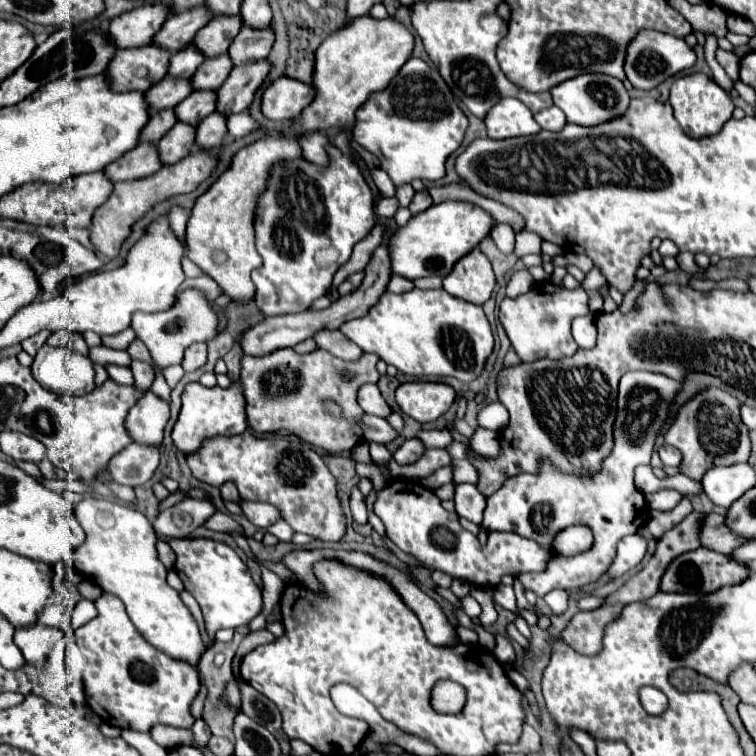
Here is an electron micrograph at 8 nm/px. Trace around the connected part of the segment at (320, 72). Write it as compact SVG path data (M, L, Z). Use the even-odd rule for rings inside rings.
M364 15L334 31L316 51L312 85L318 93L314 101L302 111L302 115L294 119L294 125L288 133L300 135L334 125L350 129L354 125L354 111L368 99L370 93L384 89L392 81L404 61L408 61L408 57L412 55L412 49L414 35L396 17L374 19L370 15Z

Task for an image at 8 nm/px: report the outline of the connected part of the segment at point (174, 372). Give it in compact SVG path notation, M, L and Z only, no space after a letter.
M180 365L170 366L168 369L164 369L164 377L166 377L166 383L168 383L170 387L174 387L174 385L180 381L182 375L184 375L184 369L182 369Z

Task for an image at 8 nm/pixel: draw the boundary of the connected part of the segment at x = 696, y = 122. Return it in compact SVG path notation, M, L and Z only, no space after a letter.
M692 73L676 79L674 85L670 87L670 105L674 109L674 117L678 125L690 137L706 137L718 133L734 111L734 103L730 95L704 73Z

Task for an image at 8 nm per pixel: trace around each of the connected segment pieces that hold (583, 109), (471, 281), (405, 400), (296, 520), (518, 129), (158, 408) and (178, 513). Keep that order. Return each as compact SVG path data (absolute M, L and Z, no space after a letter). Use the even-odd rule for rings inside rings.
M584 73L578 77L572 77L570 81L562 81L560 85L550 89L552 101L556 107L560 107L566 115L568 123L576 123L582 127L592 127L606 123L618 115L622 115L628 109L630 97L624 89L622 81L616 77L610 77L606 73Z
M480 249L462 257L444 277L444 289L450 295L474 305L484 305L490 299L494 285L496 277L492 265Z
M412 381L396 389L396 401L406 415L420 423L430 423L442 417L454 403L454 389L446 383Z
M244 431L234 437L214 437L204 447L186 457L192 475L212 487L232 481L246 501L266 501L274 505L282 519L298 533L312 535L320 541L340 541L346 535L346 517L336 493L336 479L322 457L300 439L284 441L274 437L256 437ZM282 465L282 467L280 467Z
M506 97L498 105L494 105L486 115L486 127L490 139L510 139L522 135L536 135L540 133L540 125L534 121L530 109L514 99Z
M148 391L128 411L126 429L128 429L134 443L160 447L162 437L164 437L164 427L169 419L169 404Z
M182 499L170 509L164 509L154 521L154 533L158 537L186 537L198 529L212 513L214 505L204 499Z

